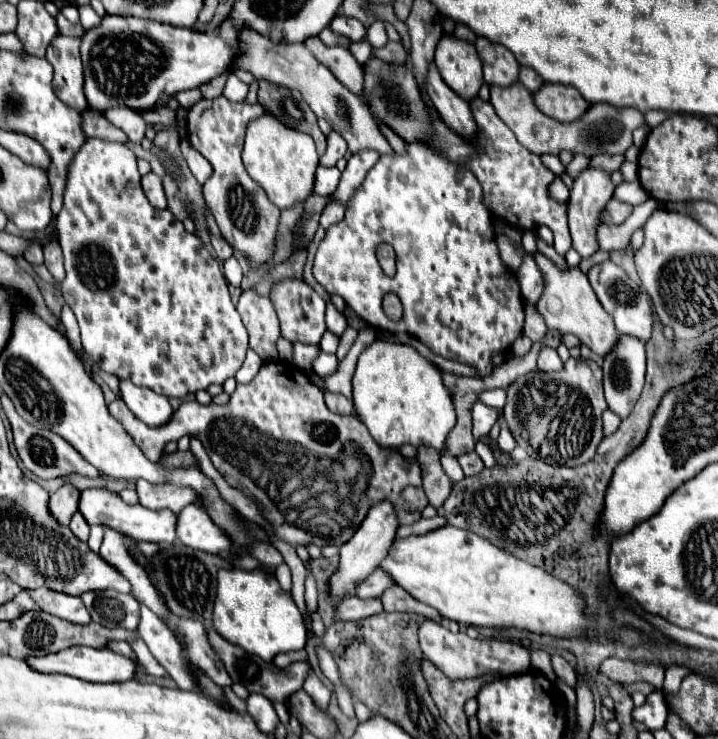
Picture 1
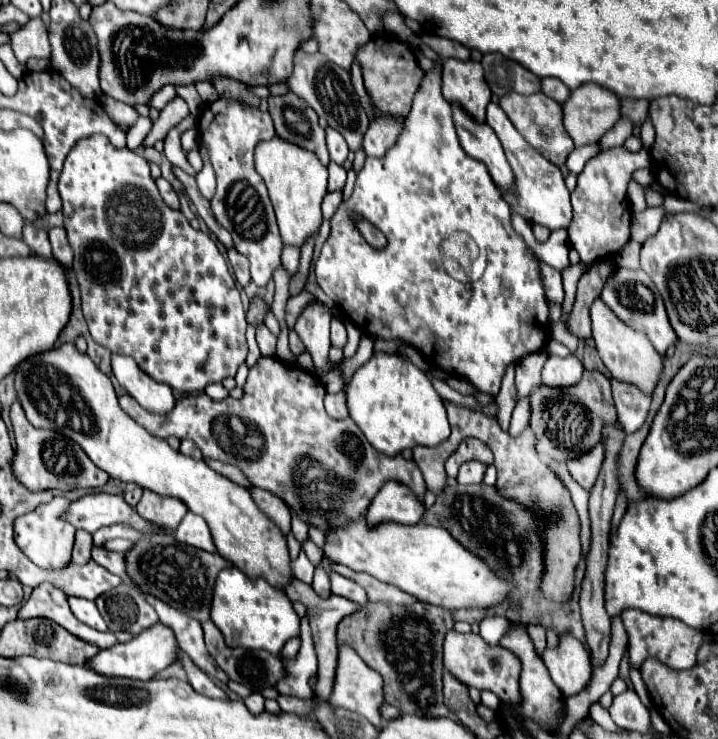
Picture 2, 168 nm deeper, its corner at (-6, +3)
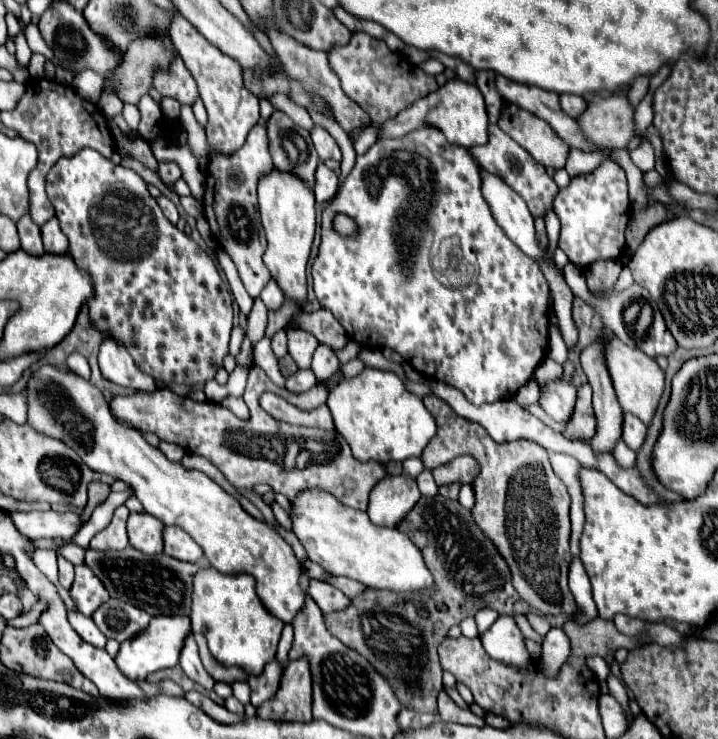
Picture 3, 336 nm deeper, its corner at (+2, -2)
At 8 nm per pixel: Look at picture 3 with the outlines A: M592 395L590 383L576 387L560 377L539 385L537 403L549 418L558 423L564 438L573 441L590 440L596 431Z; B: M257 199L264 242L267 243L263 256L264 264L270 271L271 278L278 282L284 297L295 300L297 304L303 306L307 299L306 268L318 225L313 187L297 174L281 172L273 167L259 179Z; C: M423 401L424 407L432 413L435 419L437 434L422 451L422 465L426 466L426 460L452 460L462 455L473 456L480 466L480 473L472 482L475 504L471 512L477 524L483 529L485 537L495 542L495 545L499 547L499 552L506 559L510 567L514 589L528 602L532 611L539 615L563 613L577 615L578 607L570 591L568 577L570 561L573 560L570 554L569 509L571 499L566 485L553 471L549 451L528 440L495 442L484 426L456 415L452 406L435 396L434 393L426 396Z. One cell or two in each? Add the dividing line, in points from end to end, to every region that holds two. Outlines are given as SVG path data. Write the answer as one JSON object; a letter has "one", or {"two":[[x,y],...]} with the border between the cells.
{"A":{"two":[[577,387],[573,409],[561,426]]},"B":"one","C":"one"}

